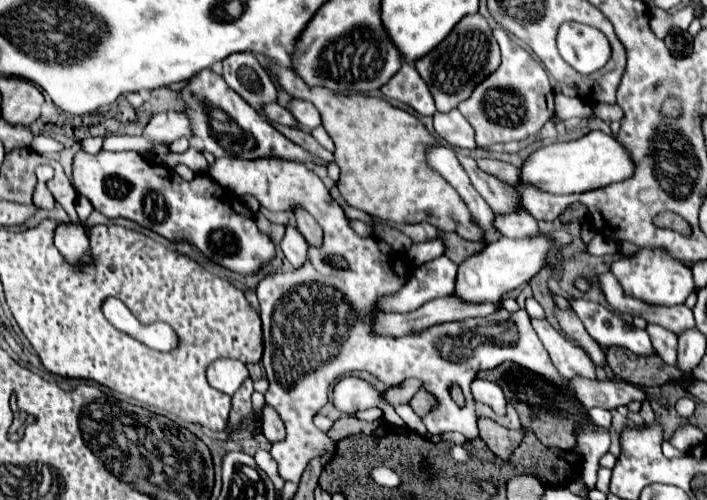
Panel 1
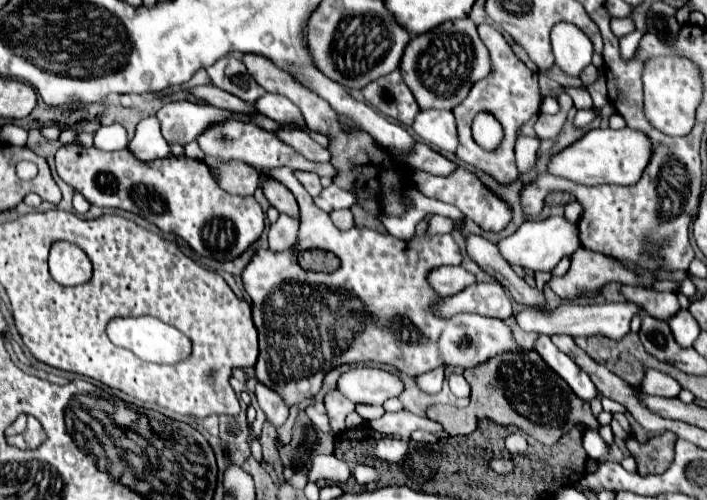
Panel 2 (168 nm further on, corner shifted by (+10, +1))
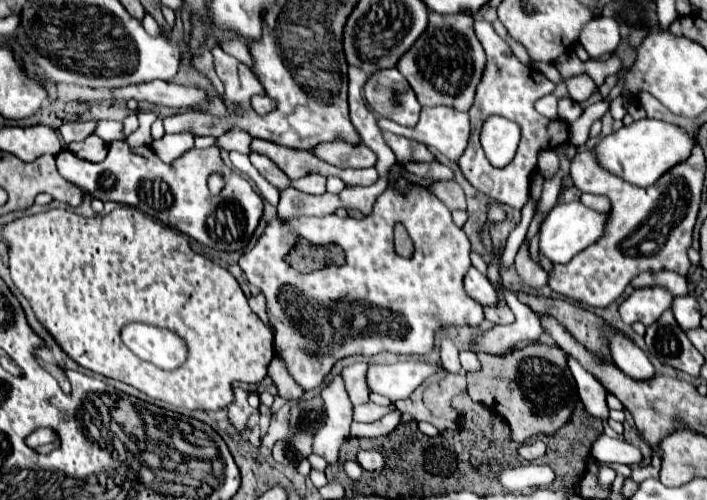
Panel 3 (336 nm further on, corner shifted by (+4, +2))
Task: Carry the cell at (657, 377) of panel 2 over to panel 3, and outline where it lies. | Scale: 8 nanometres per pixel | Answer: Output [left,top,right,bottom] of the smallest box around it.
[609,336,655,380]

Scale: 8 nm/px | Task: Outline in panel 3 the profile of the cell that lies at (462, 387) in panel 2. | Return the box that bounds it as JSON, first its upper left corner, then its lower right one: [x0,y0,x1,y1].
[441,340,461,374]

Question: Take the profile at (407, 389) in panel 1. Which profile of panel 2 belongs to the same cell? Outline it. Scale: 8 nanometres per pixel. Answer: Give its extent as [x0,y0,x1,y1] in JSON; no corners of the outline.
[417,367,445,393]

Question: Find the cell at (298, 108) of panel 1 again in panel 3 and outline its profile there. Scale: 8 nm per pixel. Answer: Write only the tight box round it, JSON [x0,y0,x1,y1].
[251,96,275,114]

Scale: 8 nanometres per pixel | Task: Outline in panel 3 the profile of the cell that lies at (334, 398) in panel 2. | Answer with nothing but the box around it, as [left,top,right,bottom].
[343,362,369,406]

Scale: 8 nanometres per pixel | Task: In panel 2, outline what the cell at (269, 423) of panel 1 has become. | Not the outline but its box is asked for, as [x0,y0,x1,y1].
[255,383,289,427]

